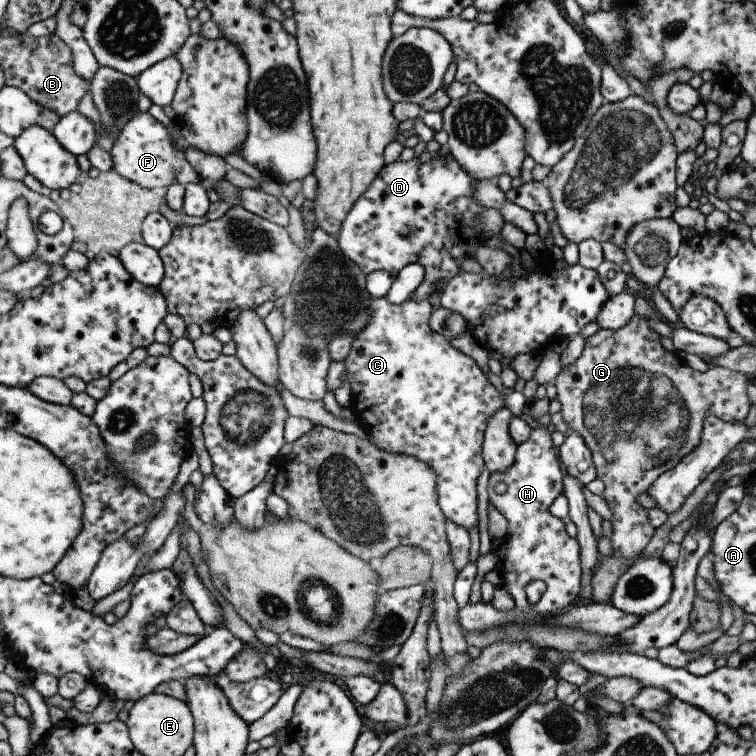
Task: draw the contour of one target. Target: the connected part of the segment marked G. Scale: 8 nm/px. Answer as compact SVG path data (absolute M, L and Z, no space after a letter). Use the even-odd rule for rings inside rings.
M636 314L632 316L632 318L628 320L628 324L622 326L622 328L598 330L596 334L586 339L580 358L578 358L574 364L562 368L557 377L552 380L552 383L556 386L556 399L558 399L561 404L559 412L564 422L566 422L570 428L570 432L578 432L578 434L582 436L582 440L584 440L586 446L593 453L593 462L596 466L597 478L604 482L605 490L602 497L606 500L612 512L610 521L612 524L612 536L609 539L612 545L612 554L618 558L626 558L626 560L640 556L640 553L644 552L644 548L648 546L649 540L652 540L652 535L654 534L654 528L652 524L650 524L650 520L648 520L648 509L639 504L637 501L638 497L642 493L650 490L650 486L656 482L658 476L662 476L664 472L668 472L668 470L674 468L679 460L682 460L684 456L690 454L692 450L695 450L696 446L700 444L704 419L708 414L714 414L714 416L717 416L724 422L734 422L734 420L744 422L751 405L751 402L748 400L748 395L746 394L746 386L751 382L751 378L724 367L710 366L708 371L704 373L692 369L677 352L668 351L662 346L662 336L650 328L649 321L648 318Z

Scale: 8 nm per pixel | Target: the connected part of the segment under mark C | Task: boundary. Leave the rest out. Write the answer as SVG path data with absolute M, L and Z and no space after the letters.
M372 297L370 302L370 320L368 324L362 328L362 332L356 336L352 341L348 358L346 358L345 373L347 380L351 386L351 401L349 403L349 410L352 410L354 418L356 418L356 424L360 428L364 428L370 436L370 441L373 446L378 446L380 450L384 452L390 452L392 454L408 454L408 456L414 456L418 458L420 462L426 462L430 464L430 470L436 474L438 482L436 482L436 494L438 494L438 506L442 510L446 519L452 520L454 524L466 528L468 532L474 528L478 529L479 516L478 516L478 494L477 494L477 480L481 472L485 468L484 458L482 456L482 444L484 444L484 432L488 428L488 422L490 418L504 408L505 395L501 394L495 387L488 381L487 376L483 370L480 369L478 364L470 357L464 354L459 349L453 347L442 334L438 334L430 328L428 320L434 312L434 307L430 305L426 300L404 300L402 304L390 304L386 297Z

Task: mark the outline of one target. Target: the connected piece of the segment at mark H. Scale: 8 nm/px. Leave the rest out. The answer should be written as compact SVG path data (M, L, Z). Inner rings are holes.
M545 425L532 429L532 434L526 442L517 444L516 460L514 464L504 470L490 475L488 480L489 502L499 510L508 520L508 530L503 536L506 546L506 556L500 559L497 567L504 568L504 584L514 598L516 607L522 612L528 612L530 603L526 597L526 584L532 580L542 580L546 584L546 592L534 605L534 610L542 616L558 615L560 612L570 609L577 602L580 592L580 580L582 580L582 565L580 564L580 543L568 535L562 519L550 513L550 505L564 490L564 468L557 453L557 446L552 441L552 435Z

